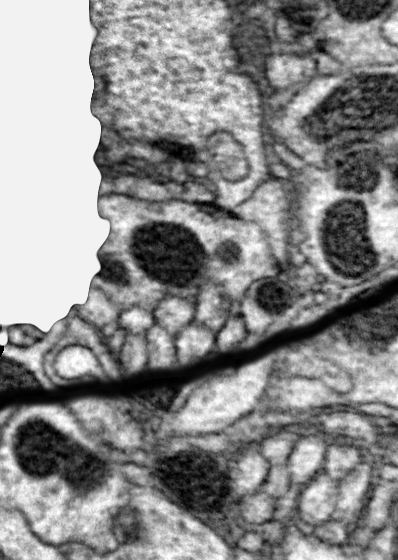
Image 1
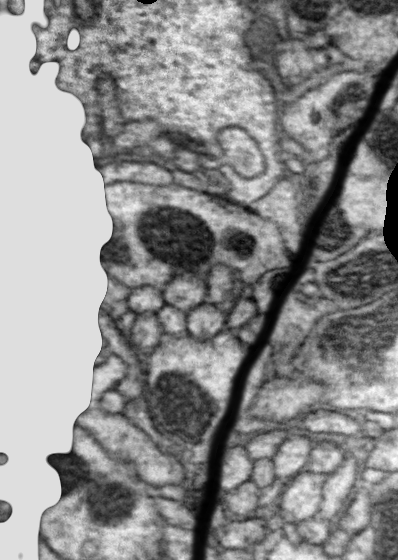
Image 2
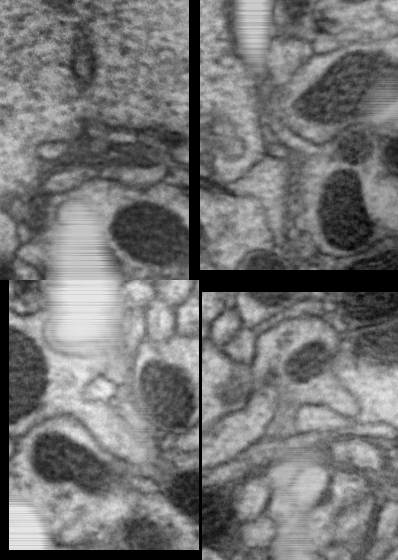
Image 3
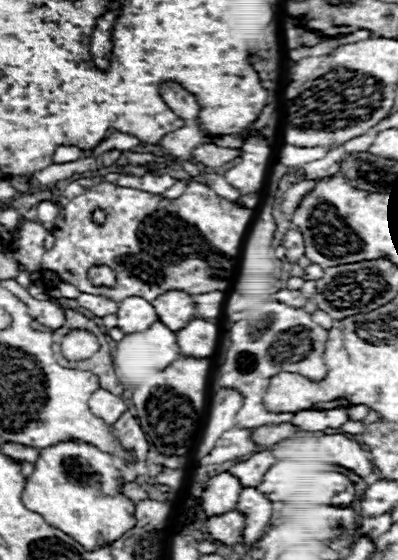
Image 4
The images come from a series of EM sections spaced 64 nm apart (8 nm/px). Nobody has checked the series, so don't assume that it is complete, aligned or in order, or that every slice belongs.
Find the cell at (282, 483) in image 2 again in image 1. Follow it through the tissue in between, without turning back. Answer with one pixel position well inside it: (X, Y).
(285, 505)

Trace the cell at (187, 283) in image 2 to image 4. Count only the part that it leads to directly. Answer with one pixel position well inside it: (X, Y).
(174, 309)

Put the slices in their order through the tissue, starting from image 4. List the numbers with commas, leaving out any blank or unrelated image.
4, 3, 1, 2

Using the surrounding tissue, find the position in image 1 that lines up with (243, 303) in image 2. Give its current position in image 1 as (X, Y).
(232, 318)

